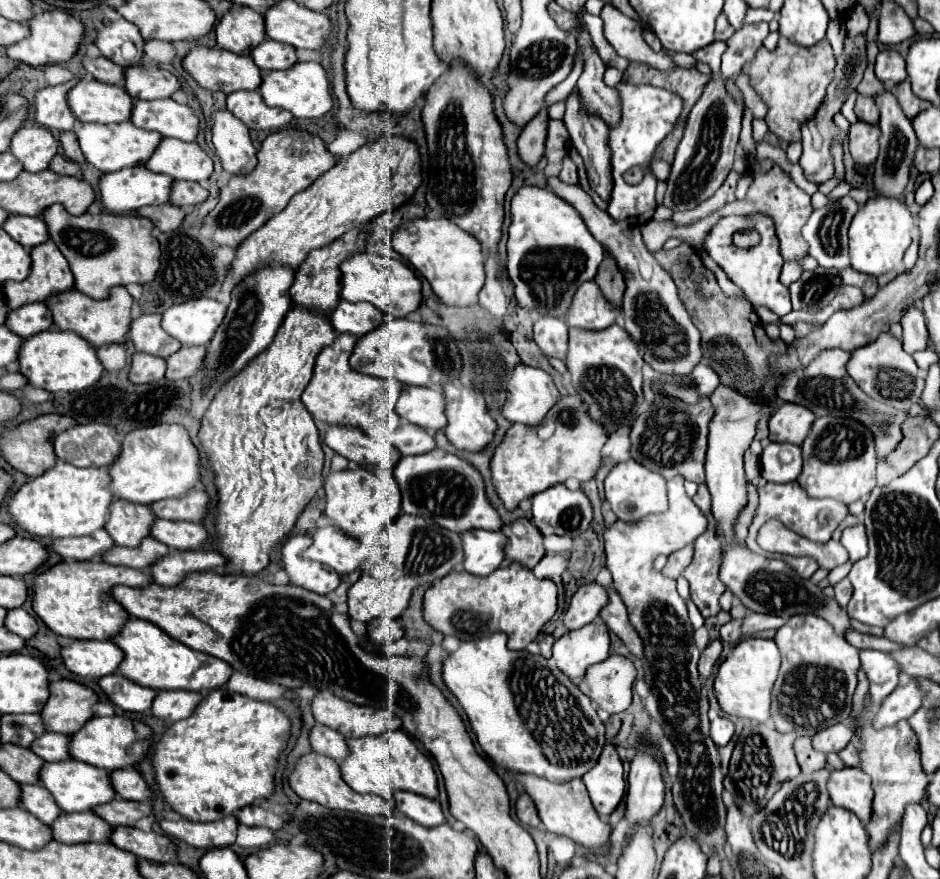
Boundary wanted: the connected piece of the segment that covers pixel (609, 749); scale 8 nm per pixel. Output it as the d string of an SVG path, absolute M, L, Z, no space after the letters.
M614 744L604 746L598 764L590 772L586 772L582 780L590 792L596 812L602 818L608 818L614 812L614 808L620 804L626 790L622 760Z

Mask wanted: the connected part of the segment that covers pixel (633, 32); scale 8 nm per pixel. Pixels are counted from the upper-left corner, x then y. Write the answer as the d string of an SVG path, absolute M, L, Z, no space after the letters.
M610 2L604 6L600 16L604 20L604 36L620 56L624 56L628 60L650 64L652 68L660 68L660 70L670 70L676 66L664 50L654 52L644 42L640 24L630 20L628 16L620 14Z

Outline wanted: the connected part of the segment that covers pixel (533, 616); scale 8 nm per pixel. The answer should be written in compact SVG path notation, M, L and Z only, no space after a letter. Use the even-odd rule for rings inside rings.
M514 562L508 568L498 568L488 576L472 576L468 572L450 572L448 576L444 576L442 580L438 580L436 584L432 584L426 594L424 594L424 620L430 624L430 628L434 628L440 634L452 634L460 640L466 638L484 638L496 632L504 632L508 634L510 640L510 648L512 650L524 650L542 630L542 626L556 614L558 608L558 598L556 598L556 584L552 580L540 580L534 576L532 570L524 568L522 564Z

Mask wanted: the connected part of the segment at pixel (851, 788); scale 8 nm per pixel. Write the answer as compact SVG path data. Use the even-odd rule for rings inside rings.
M842 768L834 770L828 782L830 798L836 806L852 810L864 824L872 818L872 782L866 772L860 768Z

